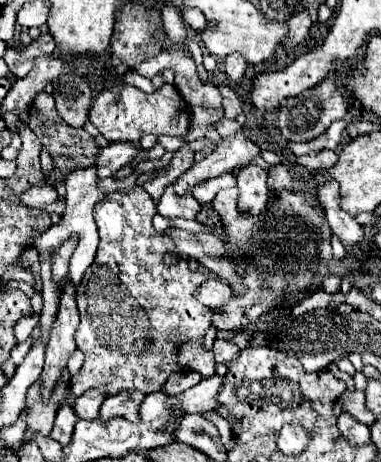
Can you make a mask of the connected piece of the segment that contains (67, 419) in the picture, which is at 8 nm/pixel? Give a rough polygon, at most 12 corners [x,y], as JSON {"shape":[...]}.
{"shape":[[69,404],[57,412],[51,438],[69,444],[77,416]]}

